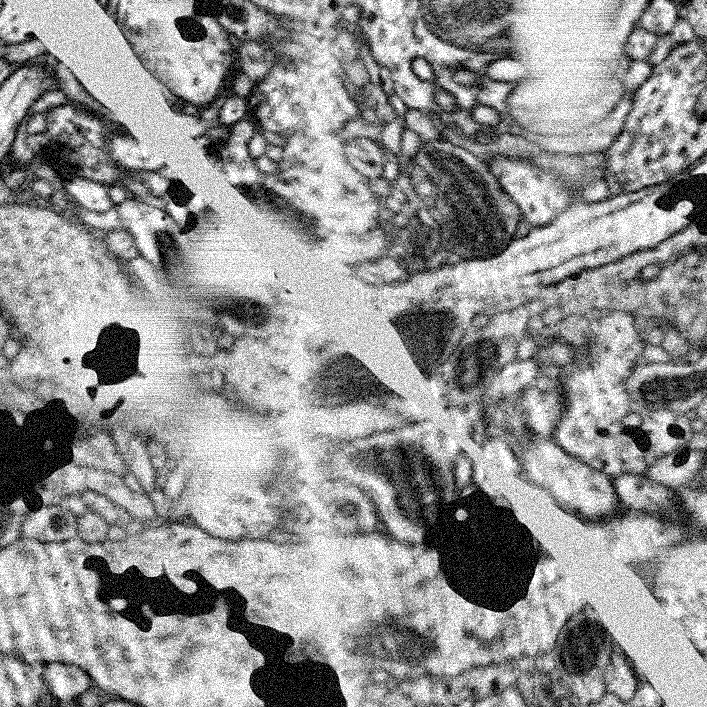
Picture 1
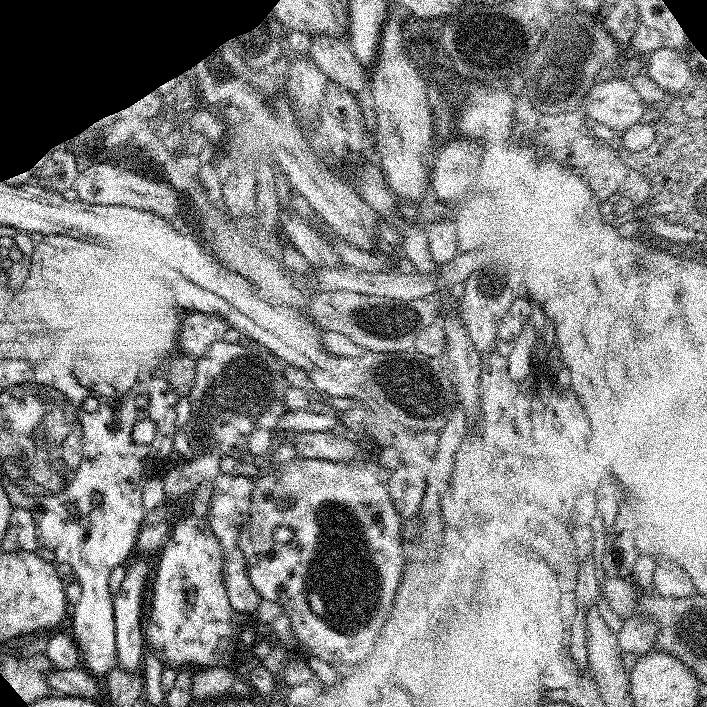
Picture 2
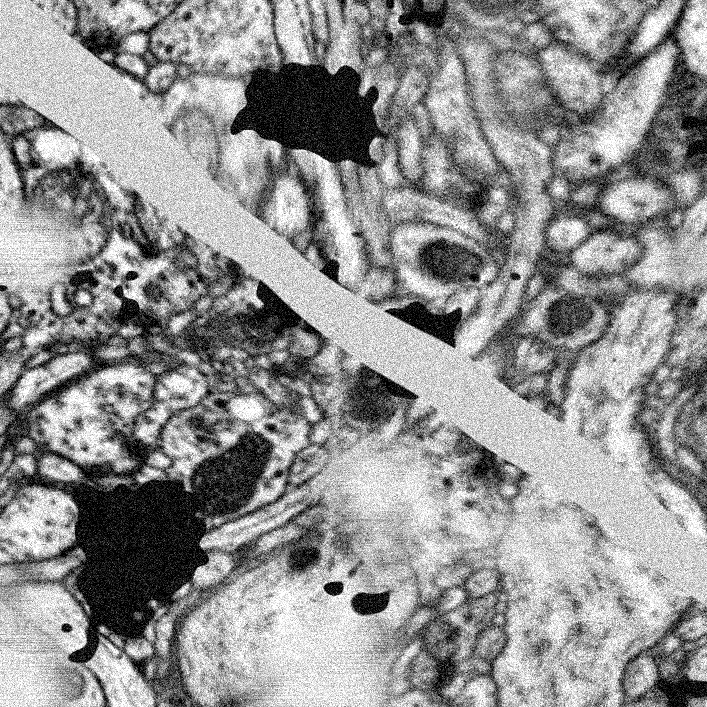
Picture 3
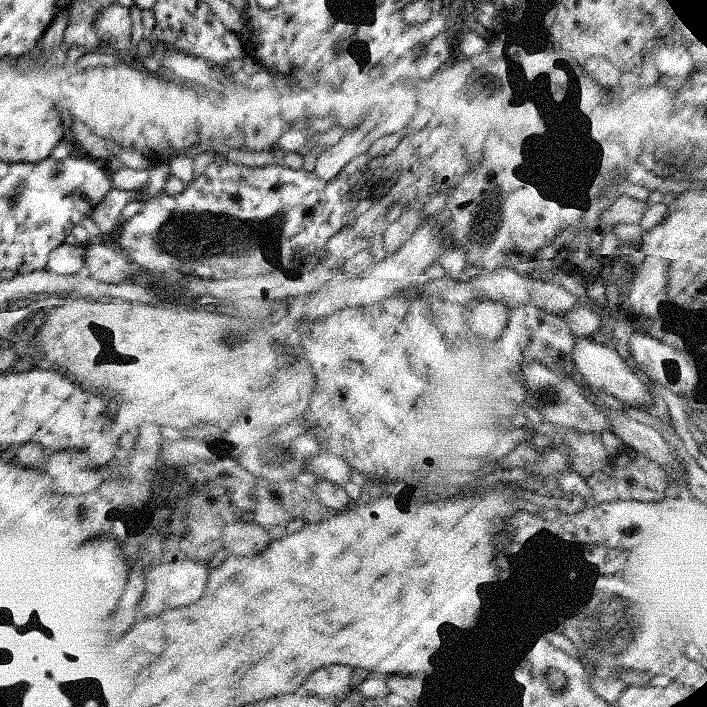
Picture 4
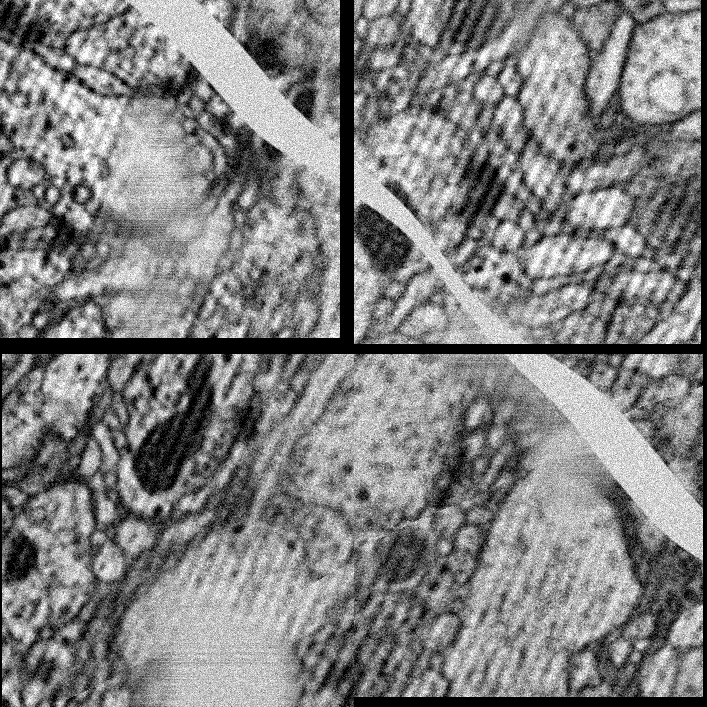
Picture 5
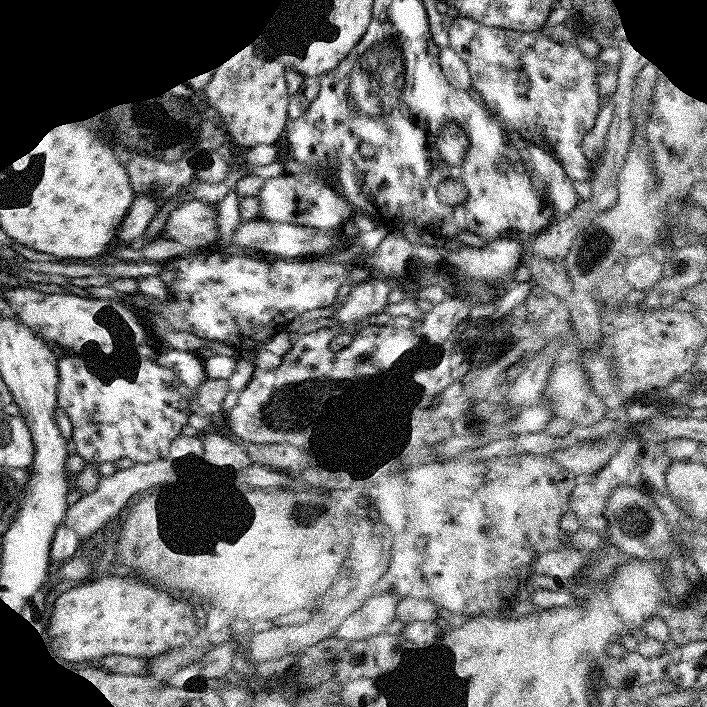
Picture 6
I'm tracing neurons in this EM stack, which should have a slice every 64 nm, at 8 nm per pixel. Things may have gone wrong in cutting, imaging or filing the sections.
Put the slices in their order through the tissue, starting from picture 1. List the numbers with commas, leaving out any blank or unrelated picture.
1, 2, 3, 6, 4, 5

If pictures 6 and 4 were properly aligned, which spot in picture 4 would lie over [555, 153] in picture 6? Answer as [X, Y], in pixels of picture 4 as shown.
[471, 1]

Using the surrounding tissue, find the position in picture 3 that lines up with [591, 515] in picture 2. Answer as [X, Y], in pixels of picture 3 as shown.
[449, 586]

